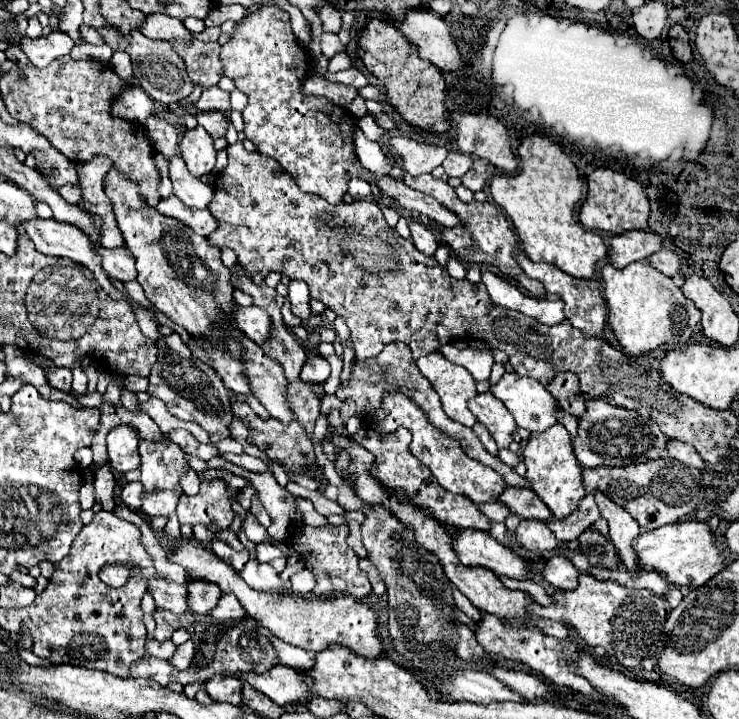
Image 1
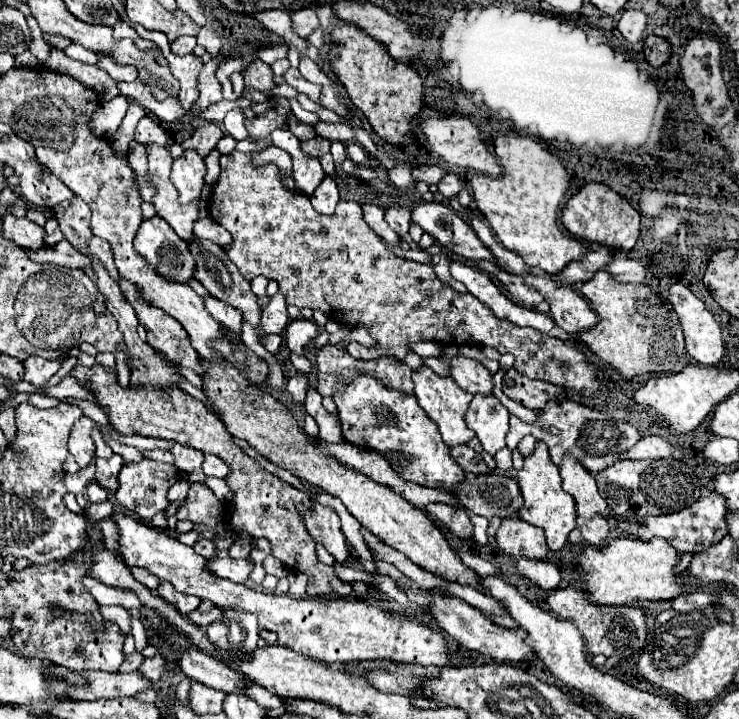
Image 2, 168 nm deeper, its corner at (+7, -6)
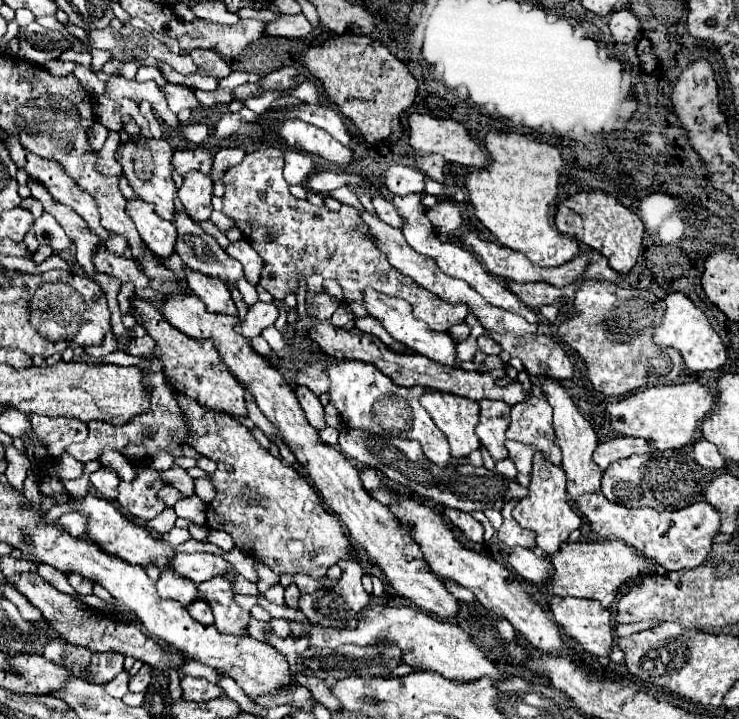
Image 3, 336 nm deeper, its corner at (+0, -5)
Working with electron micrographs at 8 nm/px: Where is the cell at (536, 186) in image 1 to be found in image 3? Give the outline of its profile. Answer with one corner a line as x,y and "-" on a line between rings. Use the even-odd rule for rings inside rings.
487,132
485,136
485,148
489,152
489,162
485,168
479,168
465,176
465,188
469,202
475,208
475,216
481,220
481,224
503,244
513,250
523,252
531,262
539,266
559,266
569,262
579,254
577,240
561,234
549,218
549,206
551,200
557,198
557,186
559,186
559,170
563,168
563,159
555,146
533,142
523,134
517,132

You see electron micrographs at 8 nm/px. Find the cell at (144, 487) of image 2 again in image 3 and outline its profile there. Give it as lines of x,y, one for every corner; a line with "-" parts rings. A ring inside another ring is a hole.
145,468
137,472
137,478
133,482
119,484
119,496
115,498
115,502
125,514
147,522
165,510
163,502
157,498
159,488
163,488
163,482
157,470

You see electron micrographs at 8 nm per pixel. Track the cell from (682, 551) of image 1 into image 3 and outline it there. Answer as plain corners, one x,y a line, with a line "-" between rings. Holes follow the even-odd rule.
605,540
605,542
591,542
591,544
565,542
559,548
559,552
551,556
551,564
553,564
553,574
551,580
547,582
547,592
551,596
591,598
591,600
599,600
603,608
609,608
621,584
651,574
655,566
655,562
639,556
635,550
631,550
631,546
619,540

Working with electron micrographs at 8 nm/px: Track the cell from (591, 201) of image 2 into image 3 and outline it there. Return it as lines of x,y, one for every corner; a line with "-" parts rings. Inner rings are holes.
579,192
559,202
555,226
559,232
585,242
589,248
603,254
609,260
609,266
619,274
627,274
637,264
641,254
643,222
629,208
605,192

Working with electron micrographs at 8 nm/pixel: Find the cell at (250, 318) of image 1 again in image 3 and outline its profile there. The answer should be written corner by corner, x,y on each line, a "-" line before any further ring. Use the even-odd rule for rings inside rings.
183,266
185,274
187,274
187,286
191,288
191,292
195,296
199,296
205,304
209,312
217,312
217,314
231,314
237,316
237,308
231,300
229,288
227,284
223,284
223,280
215,280
215,276
203,276
201,272
189,270
187,266

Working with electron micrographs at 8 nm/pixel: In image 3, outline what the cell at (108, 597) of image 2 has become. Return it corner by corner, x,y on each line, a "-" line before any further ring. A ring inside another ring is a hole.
67,572
67,580
77,594
91,594
91,590
93,590
93,582
79,576
77,572

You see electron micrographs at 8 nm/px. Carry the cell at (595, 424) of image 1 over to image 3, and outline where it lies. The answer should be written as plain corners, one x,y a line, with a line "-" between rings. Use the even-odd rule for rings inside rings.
527,396
525,402
519,402
511,408
511,424
507,428
507,438
515,438
525,446
533,446
541,452
551,464
561,464
561,452
555,446
551,430
551,406
543,398

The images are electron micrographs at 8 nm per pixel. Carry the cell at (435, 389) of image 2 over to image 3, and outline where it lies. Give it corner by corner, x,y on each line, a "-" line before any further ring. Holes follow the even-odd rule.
427,390
421,396
421,406
431,414
437,428
447,436
453,458
465,458
473,450
481,448
475,436
479,422
479,404
465,400
463,396

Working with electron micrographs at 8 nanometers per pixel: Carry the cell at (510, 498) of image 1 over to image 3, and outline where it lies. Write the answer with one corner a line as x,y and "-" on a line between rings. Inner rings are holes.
343,428
339,434
339,448
347,458
357,460
373,470
379,470
389,480
409,488
413,494
463,512
501,508
511,498
525,498
529,492
515,480
503,478
499,472
491,472
487,468
475,468
471,464
455,464
455,466
449,464
445,468
439,468
437,464
431,464
431,460
427,460
427,456
423,454
421,446
415,440
403,440
393,436
389,438
373,432

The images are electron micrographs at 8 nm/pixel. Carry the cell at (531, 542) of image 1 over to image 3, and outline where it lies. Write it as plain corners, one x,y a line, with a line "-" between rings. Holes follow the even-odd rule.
509,500
509,502
503,506
503,510
501,510
501,514
503,514
503,526
499,528
497,536
499,536
499,540
505,542
509,548
515,548
515,546
535,548
535,534
529,532
529,530
523,530
523,528
515,522
515,518
511,516
511,510
515,508
517,502
519,502
519,500

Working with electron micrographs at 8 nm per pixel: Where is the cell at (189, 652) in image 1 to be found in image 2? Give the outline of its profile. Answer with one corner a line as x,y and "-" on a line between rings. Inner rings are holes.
154,655
154,657
150,657
150,659
146,659
146,661
142,663
140,673
142,673
144,677
148,677
150,681
158,681
158,679
164,675
166,665
168,665
168,659
166,659
164,655

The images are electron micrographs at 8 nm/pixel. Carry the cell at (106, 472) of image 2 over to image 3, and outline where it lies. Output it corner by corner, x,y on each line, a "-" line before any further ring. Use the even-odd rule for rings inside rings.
99,468
97,472
91,474
91,484
95,486
95,490
99,490
105,498
113,500
117,496
117,486
119,486
119,478
113,470
109,468

